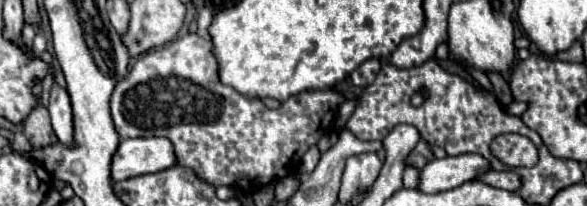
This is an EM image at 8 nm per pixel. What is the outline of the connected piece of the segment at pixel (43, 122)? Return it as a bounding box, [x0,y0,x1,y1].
[24,79,58,147]

